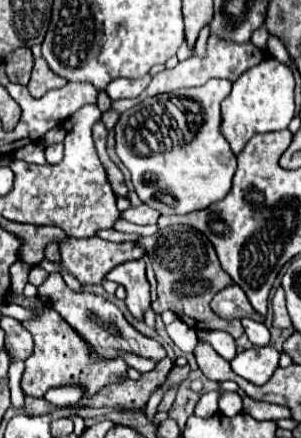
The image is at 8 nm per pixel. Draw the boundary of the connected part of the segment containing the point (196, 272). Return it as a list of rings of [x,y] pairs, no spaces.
[[[170,226],[158,230],[154,236],[138,240],[138,244],[146,248],[146,254],[150,256],[156,274],[158,300],[152,302],[152,310],[156,314],[162,314],[164,310],[172,310],[190,328],[224,330],[230,332],[234,338],[240,338],[244,334],[240,320],[224,320],[216,316],[210,308],[210,300],[216,296],[216,292],[230,286],[232,278],[224,274],[212,242],[208,242],[204,234],[200,234],[190,226]]]

